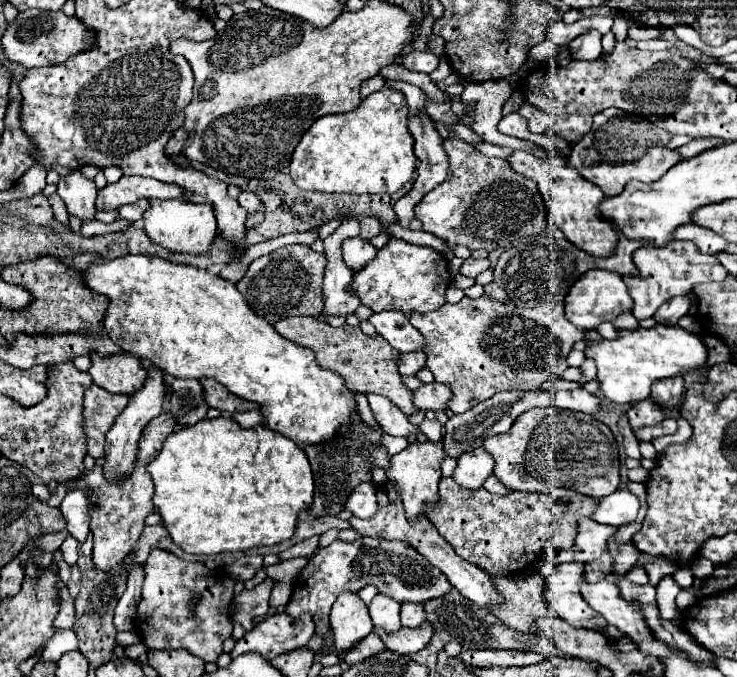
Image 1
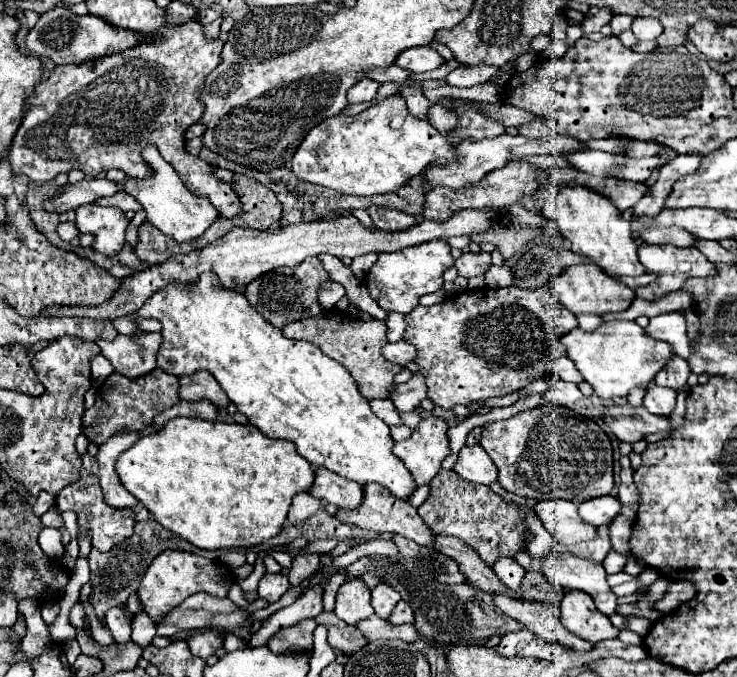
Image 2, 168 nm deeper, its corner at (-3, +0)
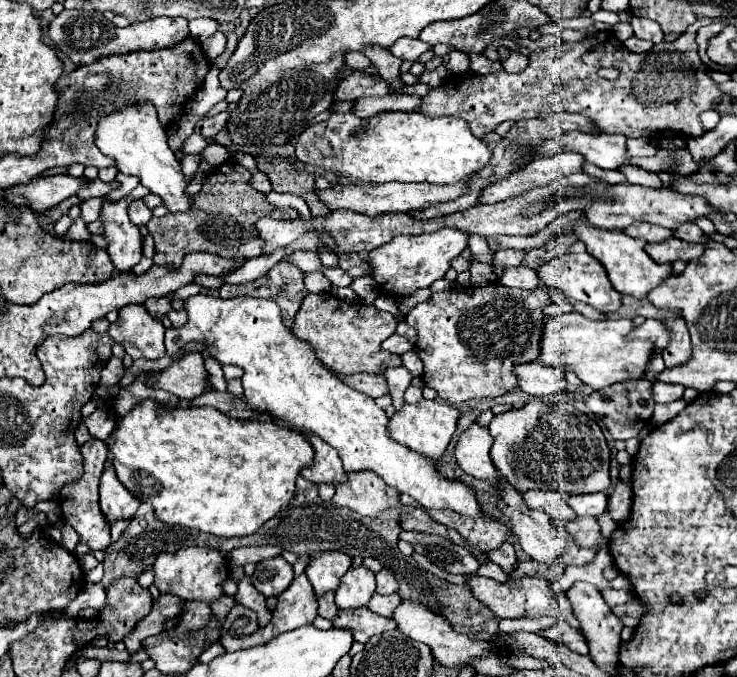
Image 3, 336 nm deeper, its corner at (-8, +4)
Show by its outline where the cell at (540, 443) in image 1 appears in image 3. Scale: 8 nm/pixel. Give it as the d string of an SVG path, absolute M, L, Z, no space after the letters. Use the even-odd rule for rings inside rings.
M534 399L522 409L510 409L506 413L494 415L488 431L494 439L490 457L496 469L520 493L528 489L542 489L542 491L564 491L568 495L582 495L610 489L610 473L608 473L610 449L606 445L604 433L594 419L590 419L582 411L574 411L570 403L550 403Z

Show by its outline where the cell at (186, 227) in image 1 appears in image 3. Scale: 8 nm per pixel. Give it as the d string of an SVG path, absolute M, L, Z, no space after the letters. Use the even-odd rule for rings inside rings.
M150 103L122 107L120 111L102 117L96 131L96 147L104 155L116 159L116 167L120 173L138 177L140 185L158 195L162 199L162 205L170 213L184 213L192 207L192 197L186 195L186 187L190 181L184 177L180 161L168 147L166 139L166 129L160 127L156 111Z

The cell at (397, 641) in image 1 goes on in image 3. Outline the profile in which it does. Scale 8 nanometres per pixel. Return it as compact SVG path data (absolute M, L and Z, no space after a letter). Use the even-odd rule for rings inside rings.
M358 607L358 609L352 609L352 611L340 611L340 615L332 621L332 625L338 627L338 629L352 631L354 641L360 641L360 643L366 643L376 633L396 629L394 619L380 617L366 607Z

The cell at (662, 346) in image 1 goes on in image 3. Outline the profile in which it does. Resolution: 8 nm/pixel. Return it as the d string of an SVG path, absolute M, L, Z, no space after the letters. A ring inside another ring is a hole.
M566 313L548 317L542 335L542 355L540 361L552 367L570 367L576 371L582 383L600 391L620 381L640 379L646 373L650 357L656 347L648 339L628 341L626 335L634 329L630 319L616 321L592 321L582 313Z

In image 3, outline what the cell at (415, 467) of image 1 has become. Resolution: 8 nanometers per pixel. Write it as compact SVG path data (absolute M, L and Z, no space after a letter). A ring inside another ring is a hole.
M424 399L418 405L404 405L402 411L394 413L394 417L388 423L390 437L396 443L400 443L400 445L404 445L404 447L408 447L408 449L428 457L430 461L438 463L440 457L444 455L444 451L446 451L454 431L456 431L458 417L460 417L460 411L454 409L452 405L438 403L438 401L426 401Z

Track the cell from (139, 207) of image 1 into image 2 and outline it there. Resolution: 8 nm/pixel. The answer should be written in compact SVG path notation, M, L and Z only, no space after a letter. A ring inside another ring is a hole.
M119 191L119 195L97 199L97 205L113 205L113 207L119 207L121 211L139 211L141 209L141 205L135 199L131 199L131 195L127 195L125 191Z

